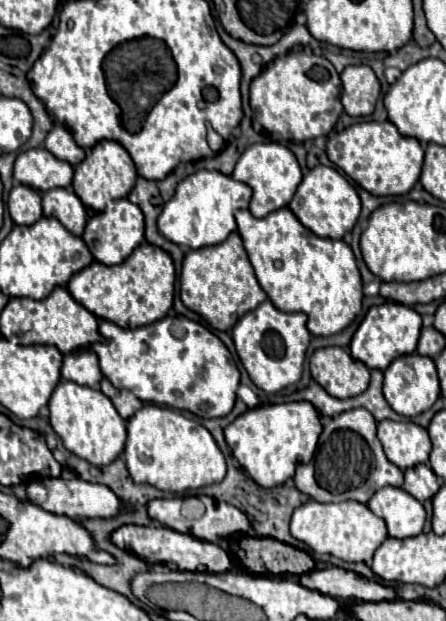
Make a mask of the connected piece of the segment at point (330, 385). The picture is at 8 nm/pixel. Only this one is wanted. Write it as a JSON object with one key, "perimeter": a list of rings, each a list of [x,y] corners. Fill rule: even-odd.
{"perimeter":[[[338,346],[316,350],[310,358],[310,372],[312,372],[312,378],[334,398],[358,396],[368,388],[368,382],[370,382],[368,368],[362,362],[352,360],[352,356],[346,350],[338,348]]]}

